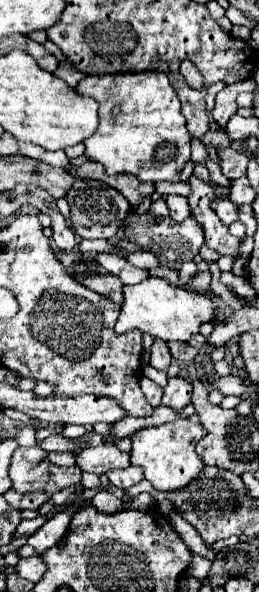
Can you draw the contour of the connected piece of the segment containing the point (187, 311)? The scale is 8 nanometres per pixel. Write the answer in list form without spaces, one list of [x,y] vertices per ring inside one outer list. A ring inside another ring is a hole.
[[[149,277],[139,285],[123,287],[123,305],[121,305],[119,319],[115,323],[115,333],[121,335],[127,331],[139,329],[163,341],[171,341],[171,339],[189,341],[189,337],[199,331],[201,323],[213,321],[213,309],[215,309],[215,303],[209,295],[173,287],[161,277]]]

